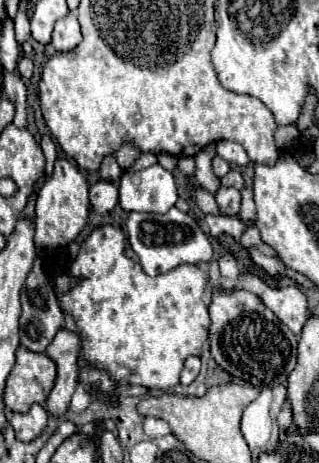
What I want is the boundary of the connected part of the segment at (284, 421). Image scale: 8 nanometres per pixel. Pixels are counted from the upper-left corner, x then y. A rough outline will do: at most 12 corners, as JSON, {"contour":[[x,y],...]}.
{"contour":[[282,405],[278,425],[282,433],[292,425],[292,407]]}

